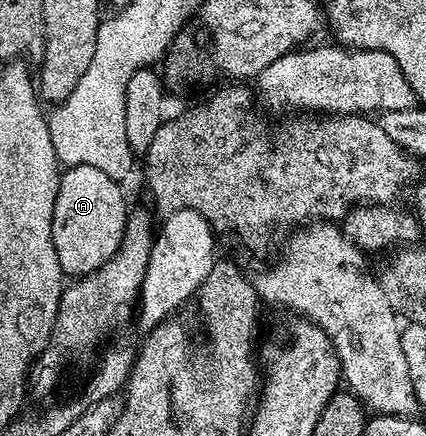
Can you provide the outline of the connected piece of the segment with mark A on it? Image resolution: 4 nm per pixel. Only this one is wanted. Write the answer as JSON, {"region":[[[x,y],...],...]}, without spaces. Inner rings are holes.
{"region":[[[90,164],[69,166],[61,173],[58,196],[54,200],[52,239],[54,252],[58,252],[58,264],[65,275],[82,278],[102,268],[102,264],[118,252],[130,209],[119,185],[123,186],[116,178],[106,176],[106,172],[90,168]]]}

